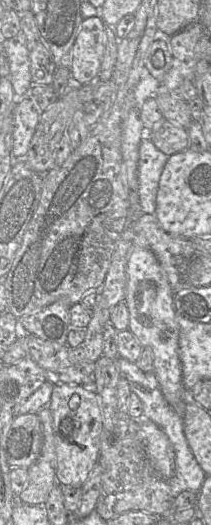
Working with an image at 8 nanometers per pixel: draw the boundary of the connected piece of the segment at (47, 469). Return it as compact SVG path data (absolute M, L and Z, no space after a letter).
M45 406L38 414L42 424L43 446L38 459L29 468L27 487L17 497L17 502L29 505L45 504L57 484L52 413Z

